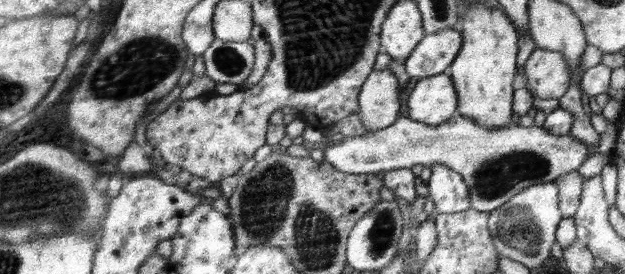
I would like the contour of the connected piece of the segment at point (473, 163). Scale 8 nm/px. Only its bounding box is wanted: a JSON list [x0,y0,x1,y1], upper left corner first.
[324,114,591,214]

